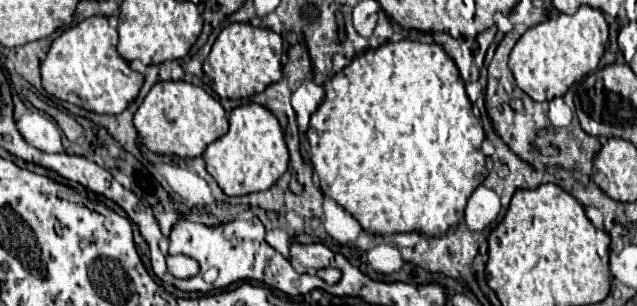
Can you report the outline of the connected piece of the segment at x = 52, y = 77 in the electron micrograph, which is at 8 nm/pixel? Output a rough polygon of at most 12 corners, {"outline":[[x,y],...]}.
{"outline":[[91,16],[41,62],[49,96],[123,112],[143,74],[119,58],[117,30]]}

